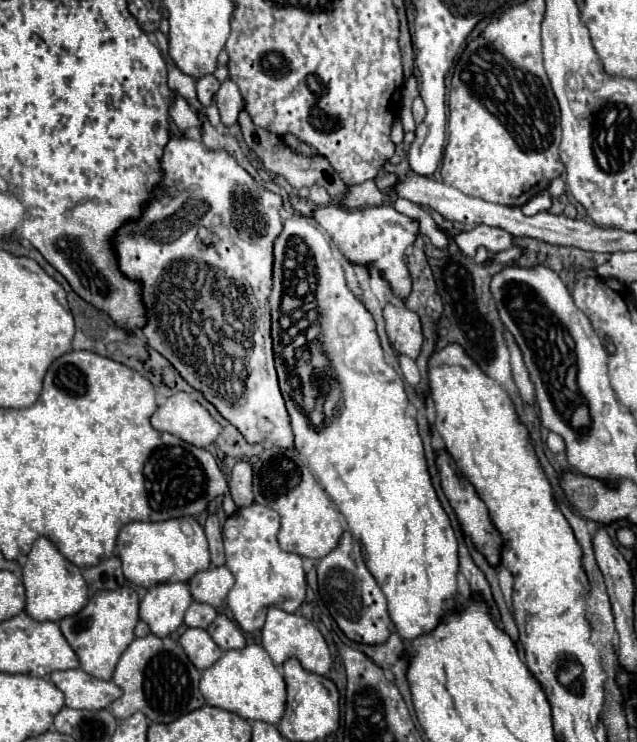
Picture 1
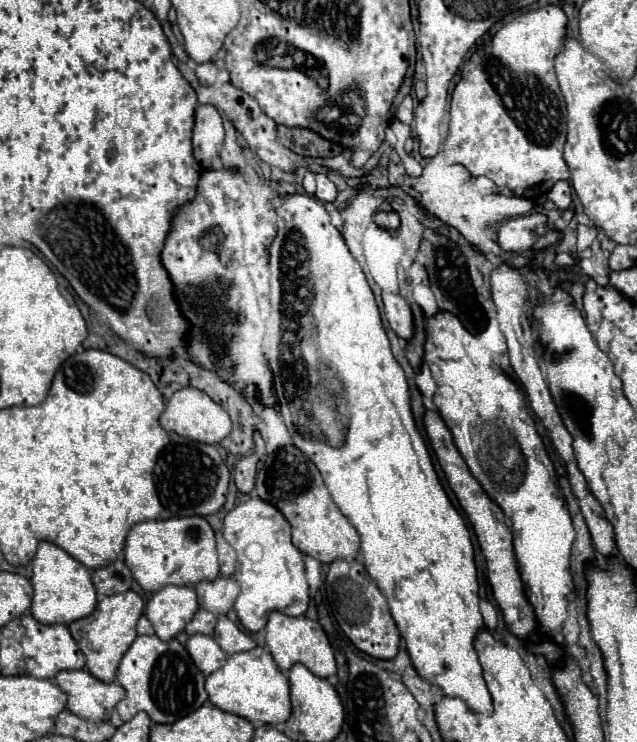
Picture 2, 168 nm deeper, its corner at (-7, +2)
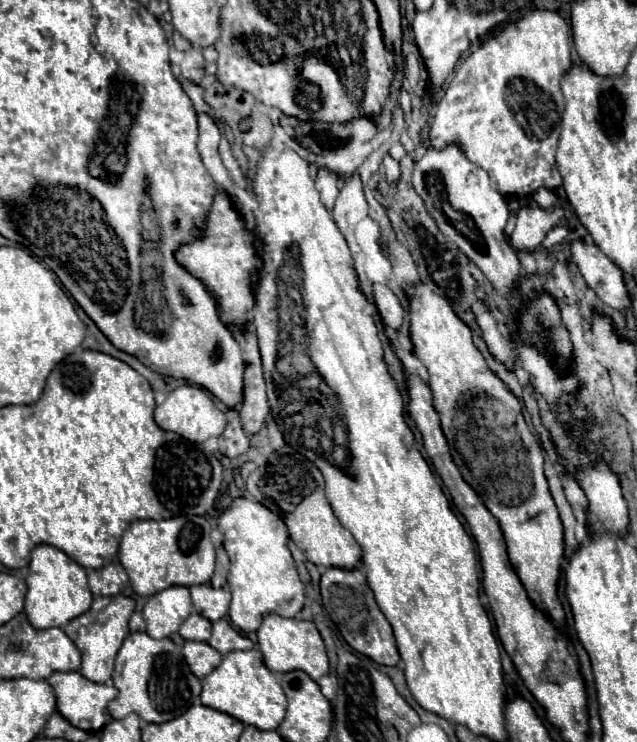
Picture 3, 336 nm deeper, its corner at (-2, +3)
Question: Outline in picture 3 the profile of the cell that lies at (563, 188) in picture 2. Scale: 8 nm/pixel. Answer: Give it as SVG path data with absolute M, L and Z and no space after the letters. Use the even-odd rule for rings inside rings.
M538 189L536 195L534 195L534 201L536 201L540 207L544 207L544 209L552 209L552 207L556 205L558 197L556 197L552 191L548 191L548 189Z

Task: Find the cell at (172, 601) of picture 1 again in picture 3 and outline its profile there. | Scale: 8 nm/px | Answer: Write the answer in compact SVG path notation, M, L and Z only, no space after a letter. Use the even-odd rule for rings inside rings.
M168 587L152 595L144 609L142 619L146 625L146 635L152 639L164 639L178 631L180 623L192 613L192 603L186 587Z

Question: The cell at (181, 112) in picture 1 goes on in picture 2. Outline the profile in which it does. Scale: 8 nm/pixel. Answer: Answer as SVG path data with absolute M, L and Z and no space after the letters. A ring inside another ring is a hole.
M197 106L195 126L193 126L193 152L199 166L205 170L205 164L211 164L211 158L219 154L223 146L225 130L223 120L215 106Z

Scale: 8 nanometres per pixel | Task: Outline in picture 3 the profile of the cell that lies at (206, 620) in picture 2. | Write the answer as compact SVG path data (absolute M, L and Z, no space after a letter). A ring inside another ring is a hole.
M192 613L182 625L180 625L180 637L184 641L200 641L206 643L210 639L210 631L212 631L212 623L204 617L200 617L198 613Z

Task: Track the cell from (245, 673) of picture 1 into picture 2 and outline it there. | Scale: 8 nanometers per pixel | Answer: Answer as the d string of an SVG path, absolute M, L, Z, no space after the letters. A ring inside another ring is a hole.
M259 646L249 652L237 652L229 656L223 668L205 678L205 690L213 706L247 718L253 724L281 724L291 714L289 680L285 672L277 668L271 652Z

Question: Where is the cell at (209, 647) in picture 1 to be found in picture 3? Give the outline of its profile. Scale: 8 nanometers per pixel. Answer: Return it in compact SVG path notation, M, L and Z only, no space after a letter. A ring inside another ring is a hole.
M186 641L182 647L184 659L190 665L190 671L202 679L210 671L214 671L220 663L220 655L208 645L208 643L196 643L196 641Z

